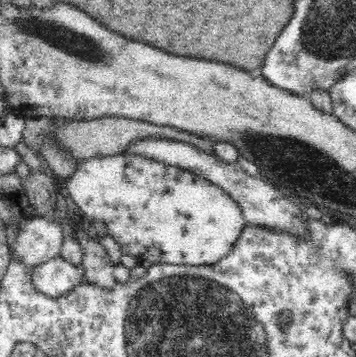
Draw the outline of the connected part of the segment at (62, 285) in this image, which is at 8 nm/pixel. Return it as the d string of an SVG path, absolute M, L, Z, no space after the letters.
M55 257L33 268L33 287L40 294L57 299L72 292L85 279L84 267Z

